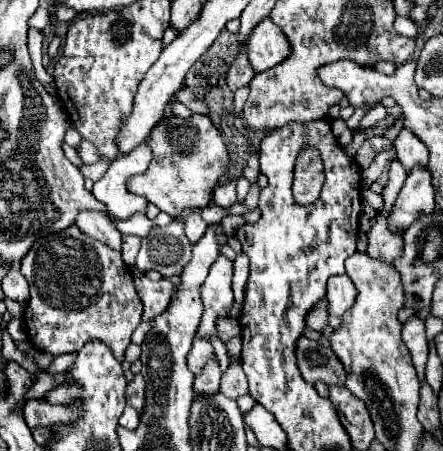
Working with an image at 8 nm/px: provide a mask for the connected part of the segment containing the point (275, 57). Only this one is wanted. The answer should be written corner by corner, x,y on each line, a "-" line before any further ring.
264,18
252,32
246,42
248,58
256,72
264,72
276,64
280,64
290,54
290,44
286,36
280,32
272,20

